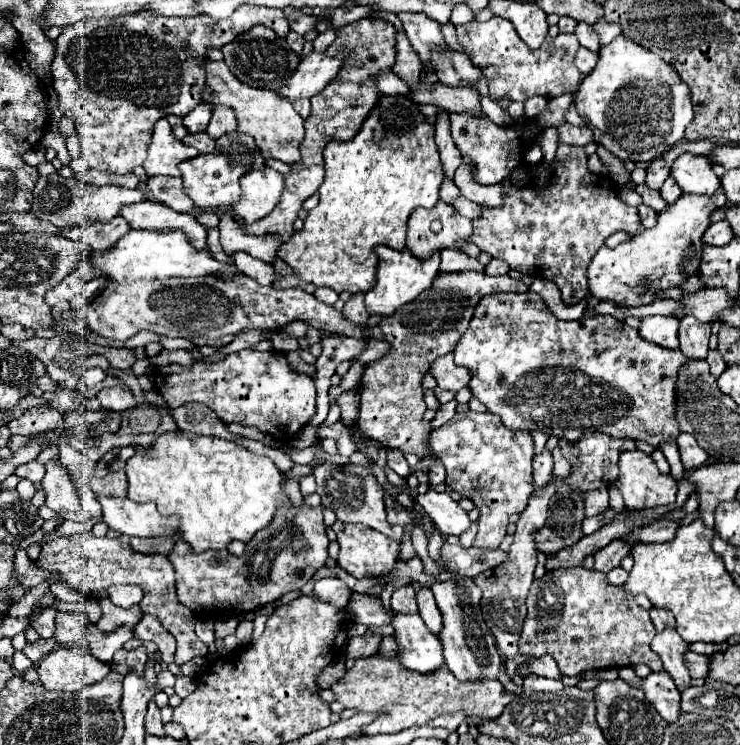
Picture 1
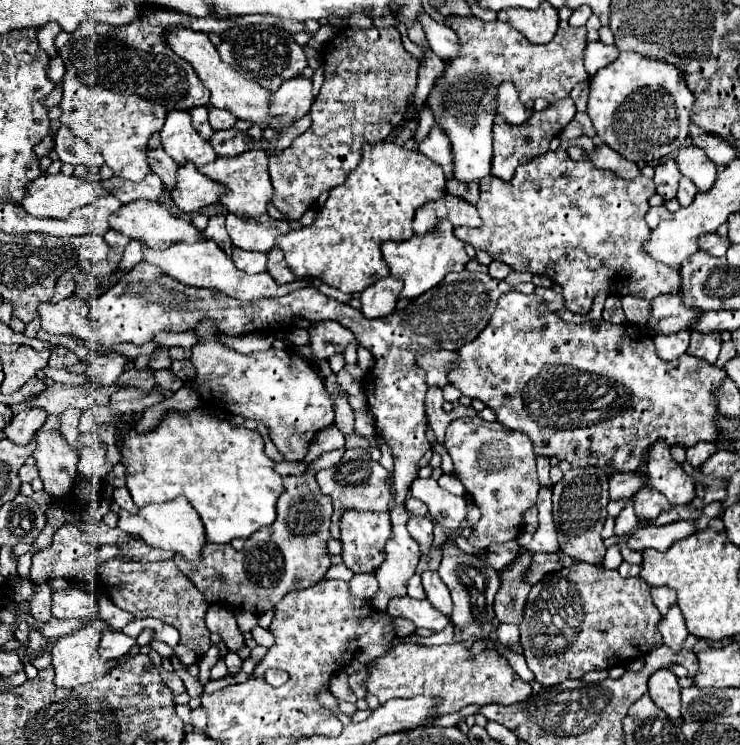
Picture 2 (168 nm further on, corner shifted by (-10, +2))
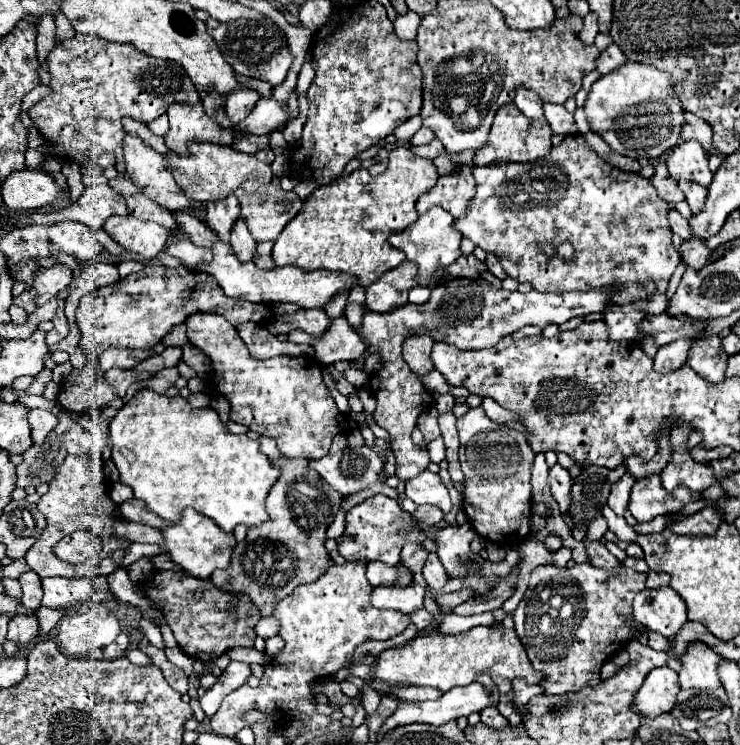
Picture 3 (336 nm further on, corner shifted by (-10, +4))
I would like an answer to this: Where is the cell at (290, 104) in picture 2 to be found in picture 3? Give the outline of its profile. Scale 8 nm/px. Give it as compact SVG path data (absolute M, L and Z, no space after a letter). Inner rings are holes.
M261 99L257 107L249 113L249 117L245 117L237 125L237 131L251 133L251 135L263 135L263 133L275 131L281 121L289 121L289 109L279 107L275 99Z

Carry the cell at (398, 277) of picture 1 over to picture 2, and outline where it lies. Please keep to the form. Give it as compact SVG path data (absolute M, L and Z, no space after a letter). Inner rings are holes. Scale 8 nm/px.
M439 223L435 231L429 231L429 235L413 235L409 241L387 241L381 245L383 259L391 269L391 277L403 281L403 291L399 293L399 299L415 299L441 283L441 279L449 271L463 271L465 263L469 261L463 241L455 237L451 223Z

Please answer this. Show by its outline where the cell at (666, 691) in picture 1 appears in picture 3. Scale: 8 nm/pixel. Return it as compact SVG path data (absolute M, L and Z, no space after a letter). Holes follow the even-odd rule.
M653 669L645 677L645 683L641 685L639 693L635 695L635 713L643 713L647 717L667 713L675 705L675 697L679 691L681 687L677 681L677 673L673 669Z

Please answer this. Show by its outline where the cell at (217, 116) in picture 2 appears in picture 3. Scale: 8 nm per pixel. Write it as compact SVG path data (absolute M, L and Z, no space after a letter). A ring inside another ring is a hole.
M243 85L243 89L235 89L235 93L231 93L231 97L227 97L227 109L225 113L235 121L243 121L243 117L247 117L251 113L251 109L257 105L259 101L259 93L255 89L249 89L247 85Z

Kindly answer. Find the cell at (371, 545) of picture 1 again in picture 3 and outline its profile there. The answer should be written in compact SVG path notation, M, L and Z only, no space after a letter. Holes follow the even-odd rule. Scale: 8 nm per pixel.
M373 495L347 511L347 527L337 539L337 551L347 561L383 561L387 565L397 565L401 547L409 541L425 541L425 533L419 529L413 515L403 511L401 505L387 495Z

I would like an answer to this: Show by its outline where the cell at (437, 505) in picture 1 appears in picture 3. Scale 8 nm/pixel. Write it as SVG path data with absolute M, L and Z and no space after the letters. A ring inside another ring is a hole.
M423 471L419 477L413 477L411 481L405 481L407 489L405 495L415 501L417 505L437 505L443 513L451 511L451 497L437 473Z

